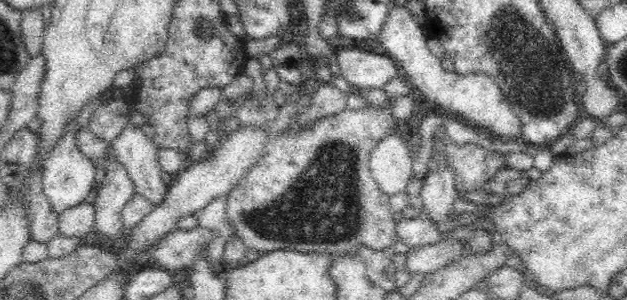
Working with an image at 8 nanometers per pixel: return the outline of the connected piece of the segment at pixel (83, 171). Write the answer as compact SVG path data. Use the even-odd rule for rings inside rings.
M71 117L67 121L65 129L61 132L61 137L57 139L55 147L49 151L47 159L43 161L43 191L49 198L56 213L61 213L61 211L65 211L69 207L85 203L85 200L90 199L90 194L95 184L94 177L97 164L92 159L89 159L80 150L80 146L77 145L76 137L81 129L83 127L79 127L75 117Z

